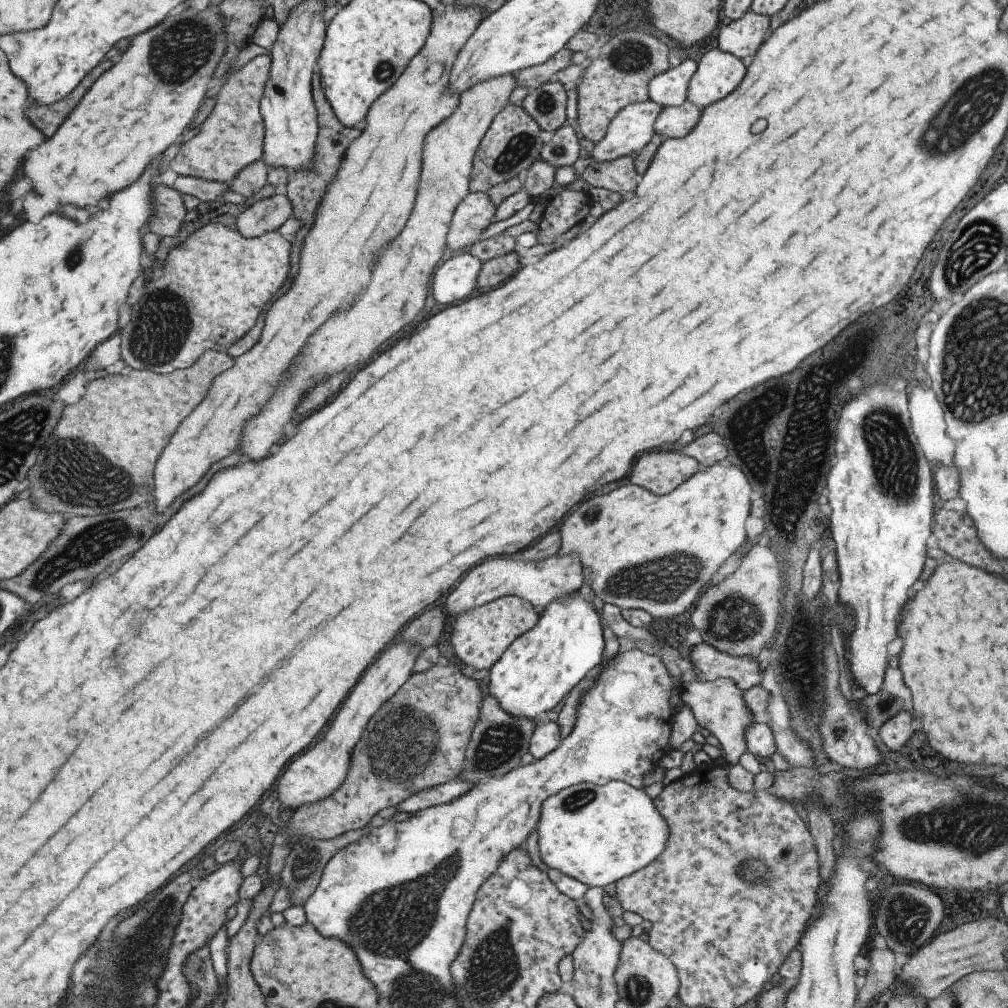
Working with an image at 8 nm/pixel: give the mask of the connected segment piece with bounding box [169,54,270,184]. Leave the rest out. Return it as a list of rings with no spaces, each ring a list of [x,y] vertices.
[[[257,54],[226,78],[213,97],[215,104],[198,126],[197,134],[182,144],[170,161],[171,170],[177,175],[227,184],[242,168],[262,159],[264,126],[259,99],[269,67],[269,54]]]

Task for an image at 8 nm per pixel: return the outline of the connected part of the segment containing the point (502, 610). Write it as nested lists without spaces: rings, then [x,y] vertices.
[[[501,597],[461,613],[451,621],[449,640],[460,662],[475,670],[488,670],[500,659],[503,651],[524,632],[535,626],[539,616],[532,604],[517,597]]]

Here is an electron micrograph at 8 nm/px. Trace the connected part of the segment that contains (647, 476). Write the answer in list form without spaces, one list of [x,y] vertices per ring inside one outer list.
[[[649,452],[635,462],[629,482],[661,496],[675,490],[699,468],[694,458],[679,452]]]

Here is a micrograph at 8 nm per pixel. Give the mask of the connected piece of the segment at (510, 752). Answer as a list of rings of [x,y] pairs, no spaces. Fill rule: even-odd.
[[[485,696],[480,702],[477,720],[466,744],[464,763],[457,778],[474,785],[491,777],[503,776],[518,767],[521,756],[528,752],[530,736],[535,726],[532,721],[503,712],[492,696]]]

